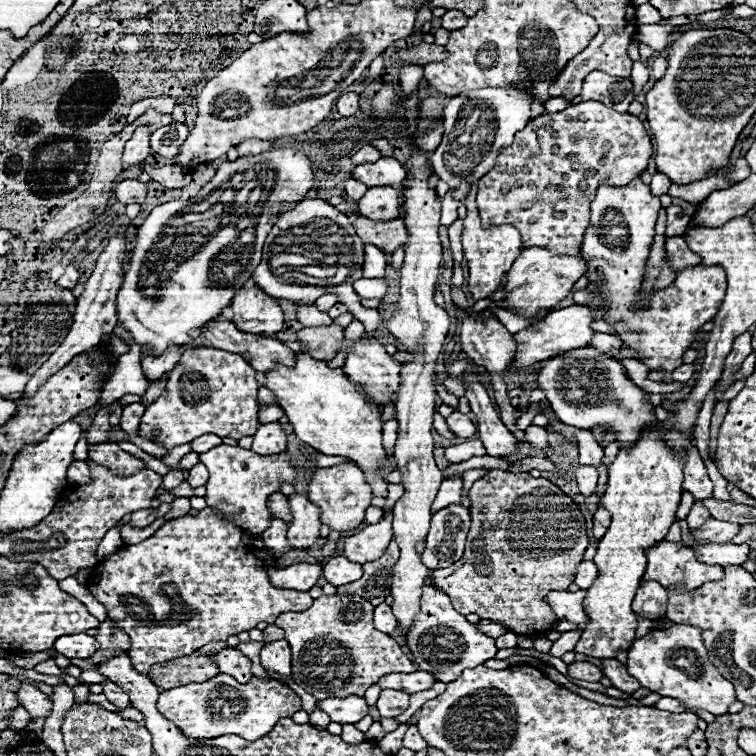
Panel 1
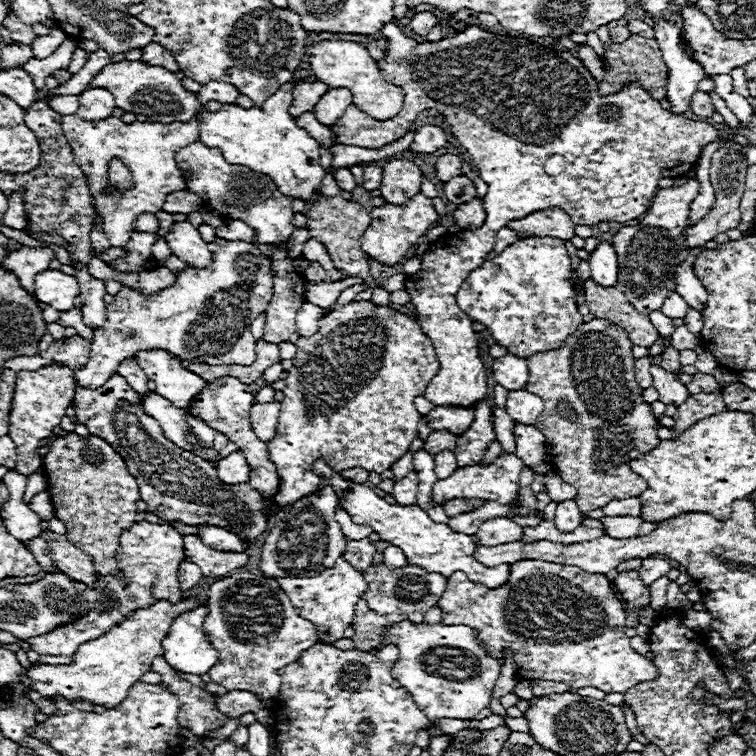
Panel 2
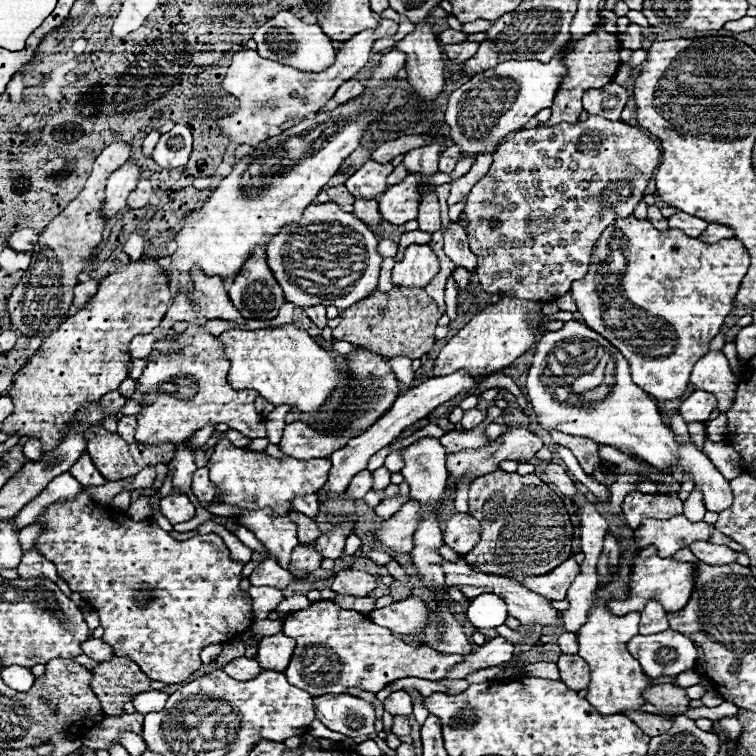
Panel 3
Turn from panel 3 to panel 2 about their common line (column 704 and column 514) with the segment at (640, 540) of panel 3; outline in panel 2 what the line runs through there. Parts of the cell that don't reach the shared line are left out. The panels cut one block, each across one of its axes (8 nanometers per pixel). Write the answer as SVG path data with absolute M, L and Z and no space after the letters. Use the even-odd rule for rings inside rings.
M492 518L480 524L476 536L478 544L504 544L504 540L520 540L522 526L508 518Z

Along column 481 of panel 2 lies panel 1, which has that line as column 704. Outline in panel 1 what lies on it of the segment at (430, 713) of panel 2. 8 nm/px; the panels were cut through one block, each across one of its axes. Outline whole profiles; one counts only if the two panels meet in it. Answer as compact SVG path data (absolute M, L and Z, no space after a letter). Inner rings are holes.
M674 624L666 630L652 630L646 636L634 640L628 650L626 670L640 682L640 686L648 688L650 692L658 692L660 696L670 696L684 702L686 712L706 710L714 716L722 716L728 712L728 706L736 702L734 686L718 672L714 664L710 664L702 642L702 630L696 626ZM682 658L688 660L688 668L680 666Z

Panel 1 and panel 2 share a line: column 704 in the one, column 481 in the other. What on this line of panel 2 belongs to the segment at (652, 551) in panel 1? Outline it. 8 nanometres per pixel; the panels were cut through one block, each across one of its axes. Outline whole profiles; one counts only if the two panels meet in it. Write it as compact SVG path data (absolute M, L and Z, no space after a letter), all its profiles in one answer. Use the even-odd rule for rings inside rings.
M324 458L316 460L312 464L312 470L316 472L316 476L324 478L320 482L318 490L322 490L326 486L332 486L334 492L338 492L340 508L344 508L352 516L352 520L356 524L368 524L374 532L380 534L380 540L386 540L386 542L402 548L408 564L422 566L428 572L438 572L438 574L442 574L446 578L450 578L456 570L462 570L472 582L488 584L488 588L498 588L498 586L502 586L502 584L508 582L508 572L510 572L508 564L500 564L500 566L488 568L488 566L476 562L476 558L474 558L476 544L472 542L472 538L466 536L466 534L452 532L448 528L448 524L436 524L436 522L432 522L430 516L420 506L388 504L386 500L382 500L380 496L376 496L376 492L372 492L370 488L366 488L364 484L354 484L354 482L342 478L342 474L336 472L332 466L328 466L324 462Z

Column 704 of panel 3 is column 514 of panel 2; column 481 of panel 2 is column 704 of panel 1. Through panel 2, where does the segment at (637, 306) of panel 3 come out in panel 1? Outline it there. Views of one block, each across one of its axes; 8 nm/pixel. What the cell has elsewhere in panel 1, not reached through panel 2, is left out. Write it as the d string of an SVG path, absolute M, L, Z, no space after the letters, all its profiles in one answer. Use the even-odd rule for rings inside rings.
M634 178L626 186L610 186L608 182L602 182L598 186L596 198L590 204L590 224L584 232L584 242L582 242L582 256L586 256L588 262L588 286L594 292L592 306L602 310L602 318L618 328L620 340L624 342L622 348L636 350L642 358L642 362L648 366L648 370L666 370L668 374L682 364L682 354L690 344L694 342L694 334L700 330L702 324L710 322L712 316L716 316L724 294L726 294L726 272L718 266L688 266L682 272L676 272L676 280L654 294L650 300L648 308L638 312L630 310L630 304L634 304L638 290L642 288L642 276L644 276L644 266L648 260L648 252L652 246L654 238L654 224L658 218L660 210L660 200L650 192L650 186L646 186L640 178Z

